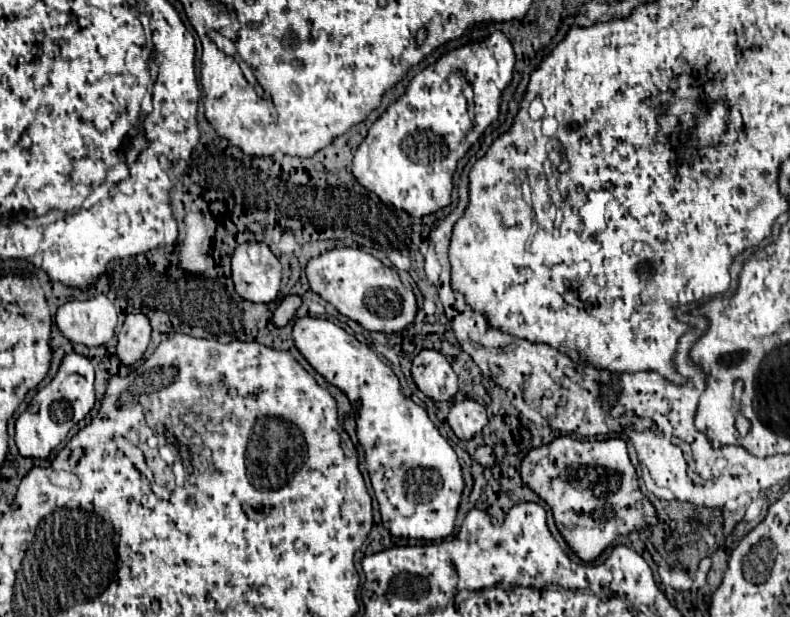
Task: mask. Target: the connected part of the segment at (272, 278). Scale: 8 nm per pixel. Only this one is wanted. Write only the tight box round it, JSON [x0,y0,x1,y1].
[233,244,281,304]

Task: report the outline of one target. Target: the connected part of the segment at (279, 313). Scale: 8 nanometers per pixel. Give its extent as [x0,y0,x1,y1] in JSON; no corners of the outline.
[273,294,301,326]

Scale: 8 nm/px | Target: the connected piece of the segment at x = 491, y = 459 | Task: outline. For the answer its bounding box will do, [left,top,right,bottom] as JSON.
[475,446,495,466]

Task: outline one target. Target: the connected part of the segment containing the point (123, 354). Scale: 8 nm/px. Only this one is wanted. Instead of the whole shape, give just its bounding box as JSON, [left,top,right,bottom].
[117,314,151,366]

